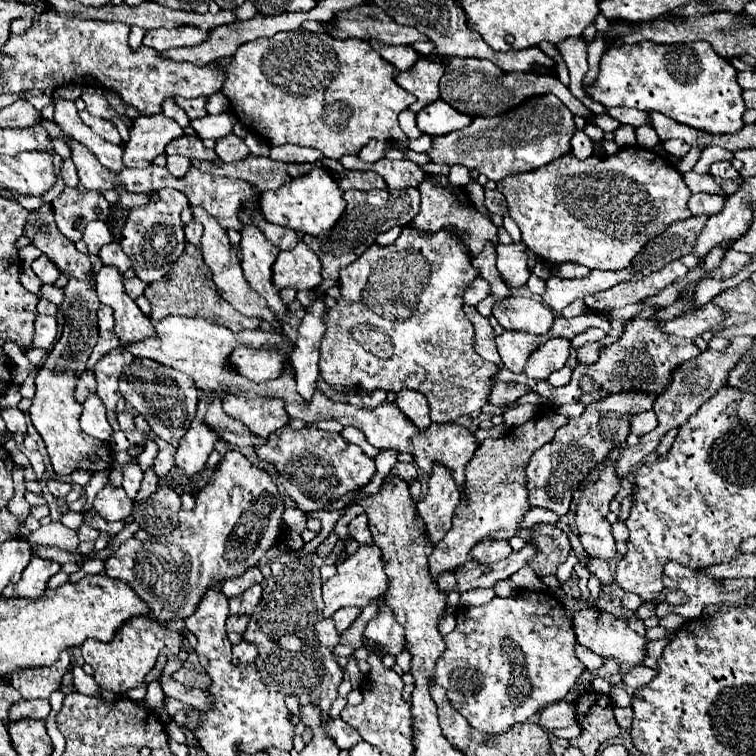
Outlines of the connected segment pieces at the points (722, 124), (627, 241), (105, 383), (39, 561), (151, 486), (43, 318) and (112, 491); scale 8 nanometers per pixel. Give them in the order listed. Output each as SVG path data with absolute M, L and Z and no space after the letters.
M642 41L636 45L610 47L600 61L600 73L590 89L594 101L606 107L634 107L658 111L694 129L706 133L736 133L744 127L742 87L736 81L736 69L710 45L702 41L682 45L658 45Z
M640 145L622 147L616 155L590 155L586 159L578 159L570 151L566 157L550 161L550 165L502 179L498 191L506 197L508 215L512 215L520 227L522 241L540 255L548 267L580 263L590 269L624 269L648 239L662 233L666 225L692 215L686 205L692 191L682 175L666 157Z
M112 349L110 353L106 353L106 357L102 357L96 367L94 367L94 375L98 381L98 397L104 401L106 405L106 413L108 413L108 421L114 427L114 431L118 431L118 423L116 423L116 413L114 407L118 403L118 399L122 397L118 393L118 381L122 375L124 365L132 363L132 355L126 349Z
M32 557L28 567L24 569L20 581L8 589L4 589L4 597L40 597L44 587L52 575L60 571L60 563L52 559Z
M150 467L146 473L144 473L144 481L142 481L142 489L140 493L136 495L136 501L142 501L142 499L148 499L158 487L158 475L154 473L154 469Z
M38 315L36 317L36 335L34 343L28 349L50 349L56 341L56 317L50 315Z
M110 483L96 495L94 509L106 521L124 521L130 515L132 501L126 497L122 487L112 487Z

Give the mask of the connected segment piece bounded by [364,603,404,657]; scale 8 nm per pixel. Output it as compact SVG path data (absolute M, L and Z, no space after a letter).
M386 603L380 607L378 617L366 625L364 637L370 645L378 645L378 651L382 655L394 655L396 657L404 649L402 627L396 623L396 619L394 619L394 615Z

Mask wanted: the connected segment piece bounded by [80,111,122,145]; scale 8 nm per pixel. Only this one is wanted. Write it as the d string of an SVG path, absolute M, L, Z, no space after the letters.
M80 111L80 119L82 119L92 131L96 131L102 139L106 139L108 143L116 143L116 145L122 143L122 139L120 139L120 135L118 135L118 131L116 131L116 127L114 127L112 121L92 117L88 111Z

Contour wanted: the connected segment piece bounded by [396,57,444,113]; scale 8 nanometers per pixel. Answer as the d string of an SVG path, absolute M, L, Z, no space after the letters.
M420 57L412 69L396 75L396 83L400 87L404 87L408 93L416 95L416 99L418 99L410 107L410 111L418 113L424 105L430 105L440 99L438 83L440 83L442 73L444 73L442 63L434 63L434 61L428 61L426 57Z

